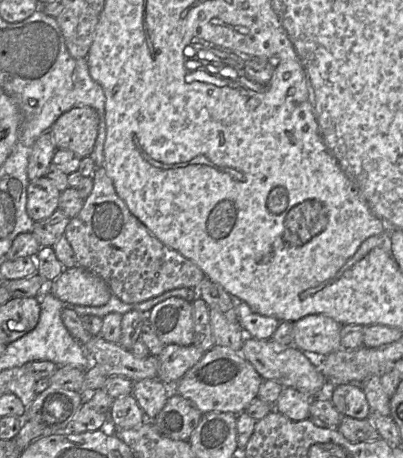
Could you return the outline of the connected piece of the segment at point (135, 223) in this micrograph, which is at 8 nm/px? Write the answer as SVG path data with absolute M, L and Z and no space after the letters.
M103 166L95 169L93 189L64 235L75 253L77 266L101 277L124 303L140 303L176 288L195 288L205 277L193 261L163 244L129 211Z

